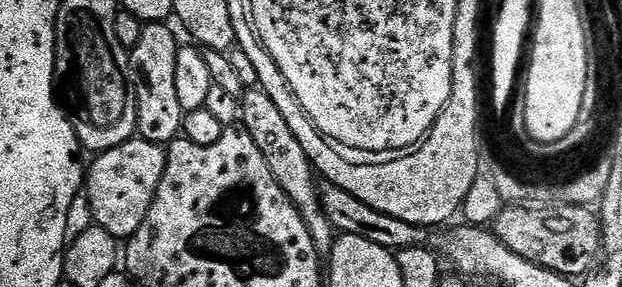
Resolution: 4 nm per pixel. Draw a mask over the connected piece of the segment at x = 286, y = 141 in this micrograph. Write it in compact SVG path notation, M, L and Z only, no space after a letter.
M259 87L245 88L243 97L239 98L239 120L250 139L254 139L258 151L262 151L262 159L266 159L274 179L278 179L278 187L282 187L282 191L294 203L294 207L298 207L310 231L310 239L314 239L314 247L321 255L331 253L334 230L330 219L326 219L320 206L318 174L312 168L312 161L306 155L306 151L302 151L302 143L298 143L294 131L290 131L286 115L278 111L278 103L274 103L274 99L270 99L270 95Z

